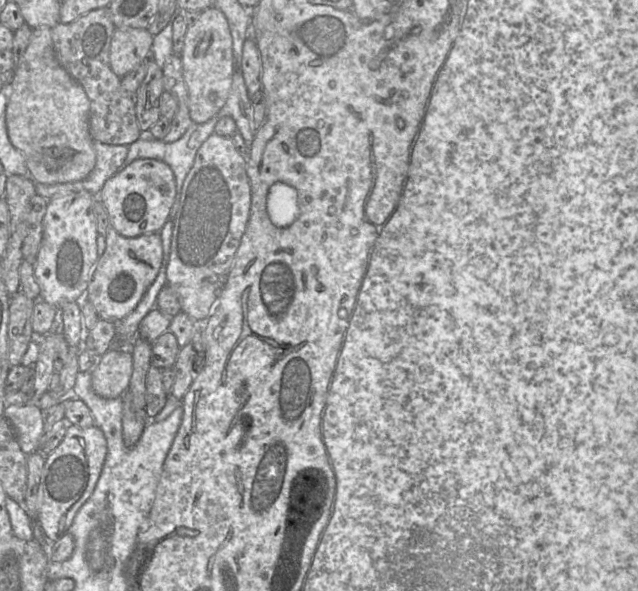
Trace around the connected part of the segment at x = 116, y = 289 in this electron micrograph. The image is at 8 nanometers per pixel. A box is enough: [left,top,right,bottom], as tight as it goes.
[82,227,164,321]

